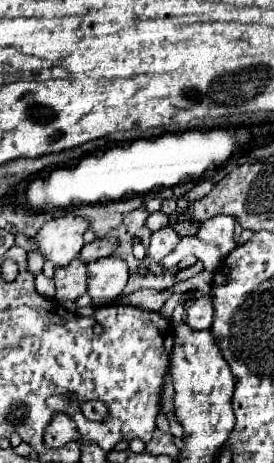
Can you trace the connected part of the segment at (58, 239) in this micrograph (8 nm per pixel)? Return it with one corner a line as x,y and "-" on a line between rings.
65,214
53,218
43,224
43,228
35,234
37,250
45,260
51,260
53,266
67,266
73,258
77,258
83,248
83,234
87,230
87,220

